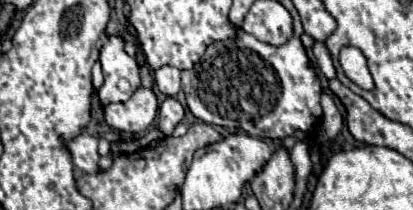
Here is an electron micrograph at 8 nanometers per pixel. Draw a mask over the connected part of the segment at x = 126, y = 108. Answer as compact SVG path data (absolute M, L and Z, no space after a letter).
M137 88L135 94L123 104L109 104L105 120L115 130L143 134L151 128L157 116L157 98L147 88Z

